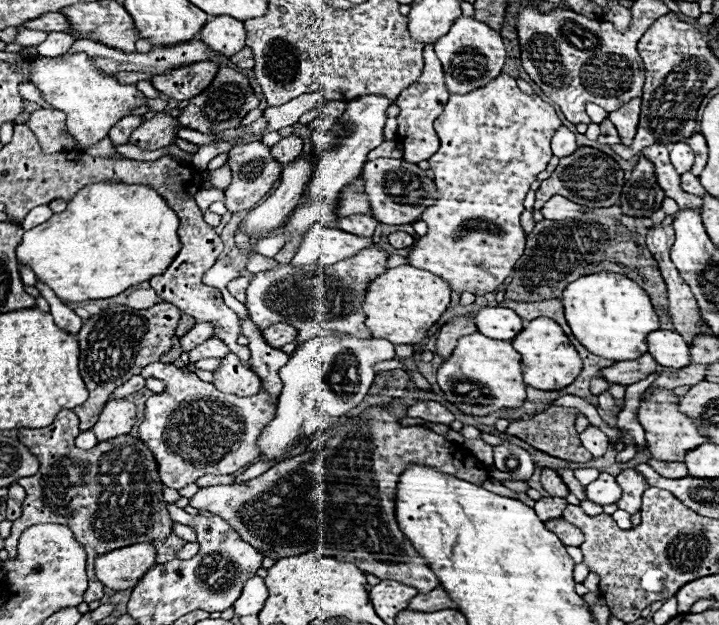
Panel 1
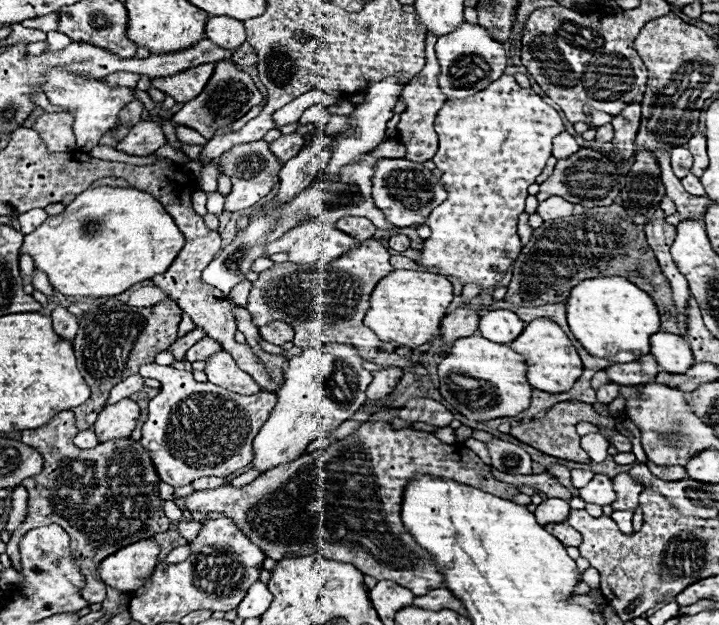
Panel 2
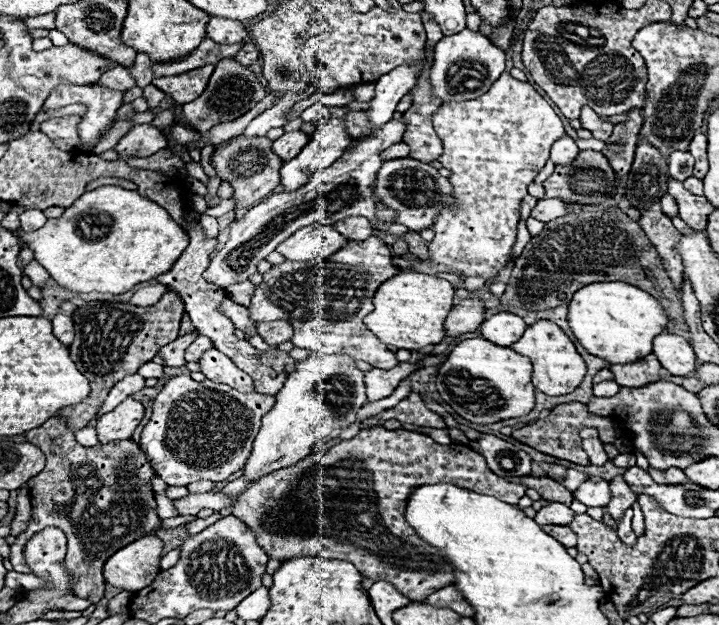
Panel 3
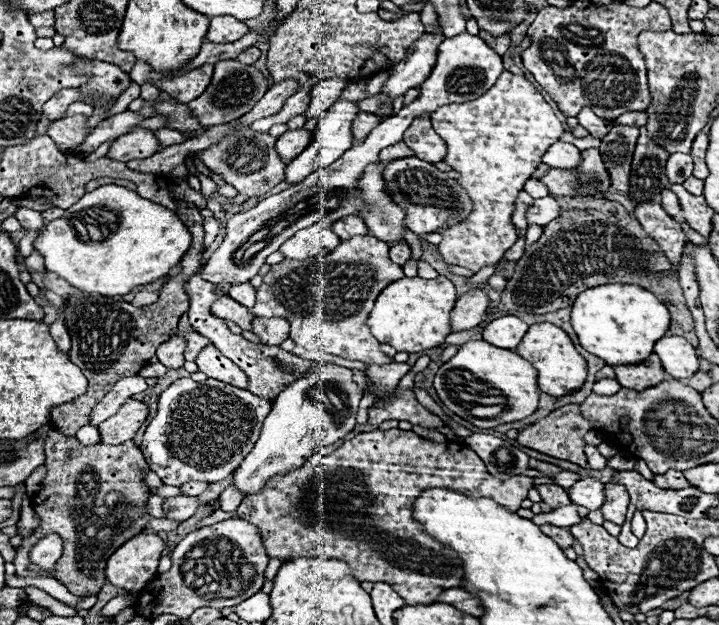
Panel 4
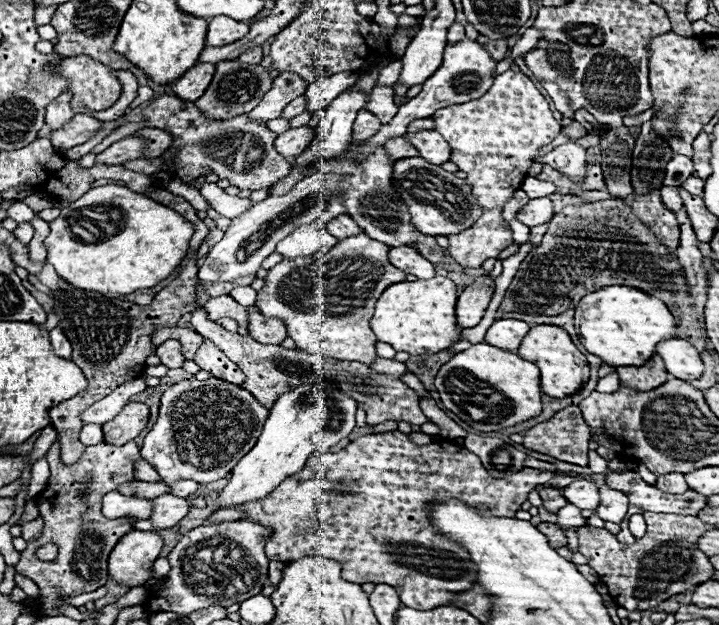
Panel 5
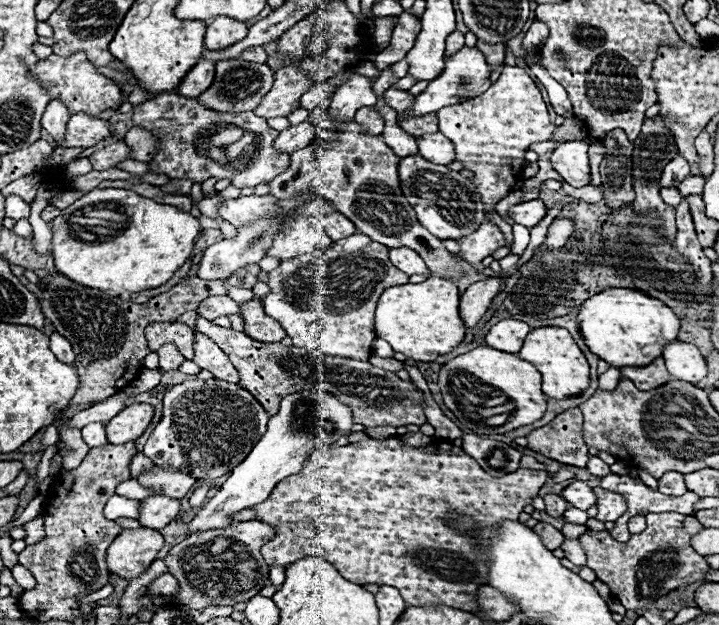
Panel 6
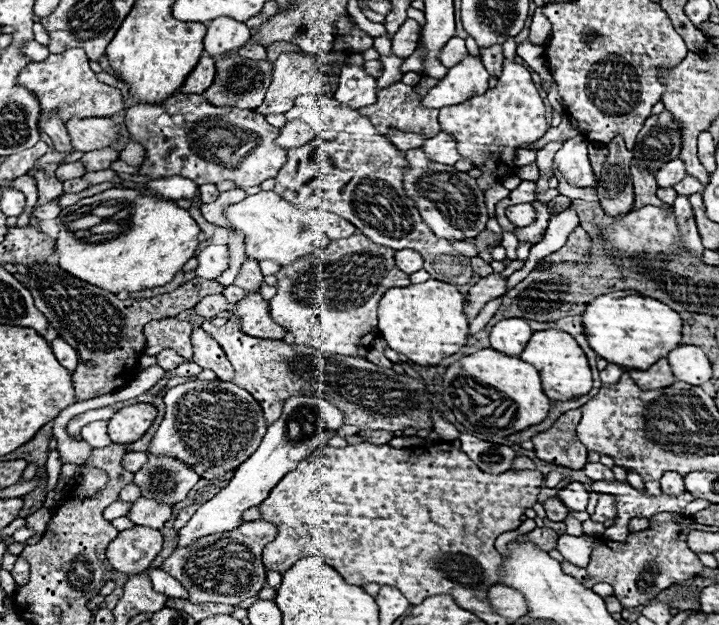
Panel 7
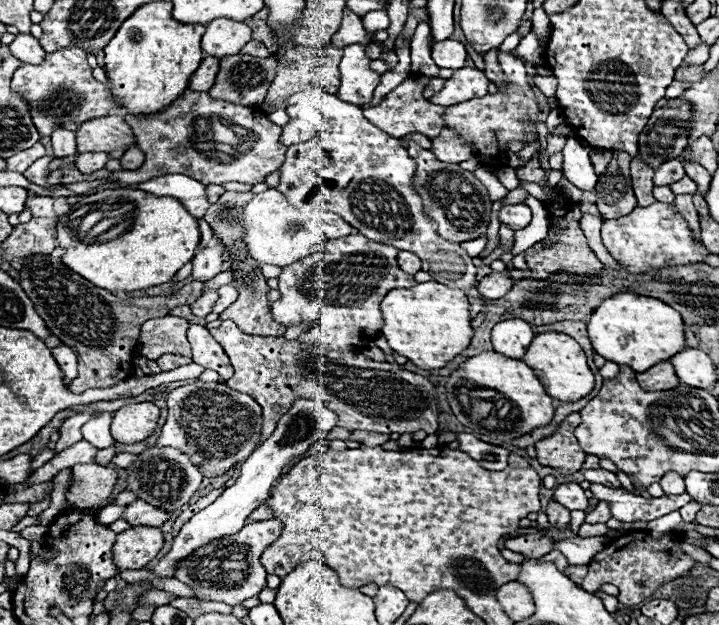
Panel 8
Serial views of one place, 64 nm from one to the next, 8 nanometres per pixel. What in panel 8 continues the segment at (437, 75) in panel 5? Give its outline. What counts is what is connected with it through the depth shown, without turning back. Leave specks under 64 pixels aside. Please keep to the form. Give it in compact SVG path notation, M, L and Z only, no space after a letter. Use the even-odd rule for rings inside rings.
M460 68L454 72L452 78L446 80L446 86L432 96L432 104L438 106L452 106L460 104L464 100L480 98L488 94L488 78L478 68Z

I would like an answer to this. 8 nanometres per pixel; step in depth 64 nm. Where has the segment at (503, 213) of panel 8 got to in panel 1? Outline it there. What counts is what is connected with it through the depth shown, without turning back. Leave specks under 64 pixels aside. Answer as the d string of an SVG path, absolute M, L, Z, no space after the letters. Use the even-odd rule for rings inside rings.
M552 196L548 202L544 202L540 212L544 214L546 220L570 220L570 218L578 218L582 214L580 206L570 202L564 196Z

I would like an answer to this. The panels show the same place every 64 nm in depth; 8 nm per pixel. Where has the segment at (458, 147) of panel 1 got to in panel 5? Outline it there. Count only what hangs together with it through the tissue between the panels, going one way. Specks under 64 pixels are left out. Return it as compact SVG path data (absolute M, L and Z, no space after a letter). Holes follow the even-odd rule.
M514 70L498 74L492 88L478 100L440 108L432 118L436 120L436 132L440 132L452 148L450 160L468 174L466 180L472 186L472 194L482 206L482 216L472 228L458 236L448 236L448 256L464 268L480 268L484 260L496 258L512 244L510 228L502 226L502 206L520 188L538 148L550 144L562 126L552 118L548 102L534 82Z

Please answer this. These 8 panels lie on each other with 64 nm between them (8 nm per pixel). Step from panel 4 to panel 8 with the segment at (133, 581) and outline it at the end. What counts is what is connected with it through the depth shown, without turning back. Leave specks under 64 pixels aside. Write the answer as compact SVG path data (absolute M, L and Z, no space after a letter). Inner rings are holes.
M132 526L118 534L114 560L120 570L144 568L162 548L162 530L154 526Z

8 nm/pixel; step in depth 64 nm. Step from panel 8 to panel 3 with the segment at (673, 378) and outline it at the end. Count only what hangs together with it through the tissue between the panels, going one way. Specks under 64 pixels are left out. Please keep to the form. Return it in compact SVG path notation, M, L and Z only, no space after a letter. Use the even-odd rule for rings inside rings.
M652 354L632 364L612 364L610 370L616 376L614 380L626 388L642 388L662 378L662 366Z

